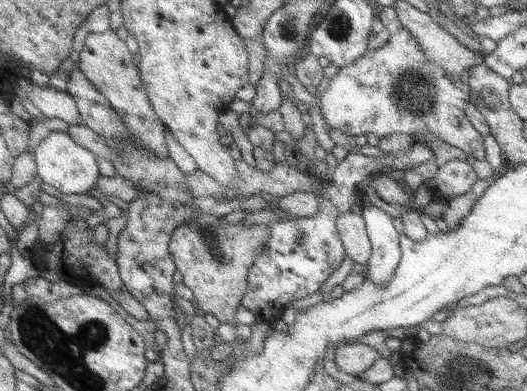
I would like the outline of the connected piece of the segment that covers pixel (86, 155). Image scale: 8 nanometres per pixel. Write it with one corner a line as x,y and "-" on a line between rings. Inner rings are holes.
54,132
36,148
38,172
43,182
65,194
84,194
97,186
102,178
97,155
81,146
69,132

